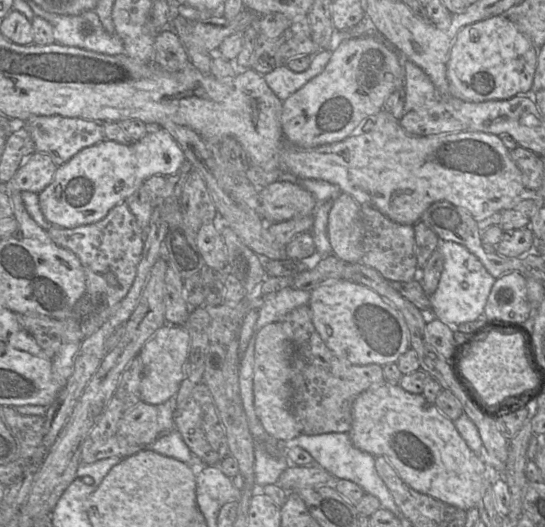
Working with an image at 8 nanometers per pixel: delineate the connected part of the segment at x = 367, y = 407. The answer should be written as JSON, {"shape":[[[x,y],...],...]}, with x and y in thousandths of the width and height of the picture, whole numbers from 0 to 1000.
{"shape":[[[706,723],[659,748],[646,767],[646,810],[639,824],[659,854],[686,867],[705,867],[756,928],[853,970],[875,960],[901,920],[899,892],[855,843],[833,799],[811,786],[774,748],[750,746],[730,729]]]}

